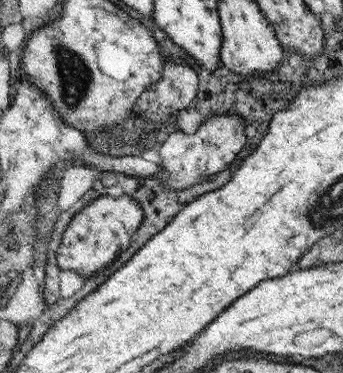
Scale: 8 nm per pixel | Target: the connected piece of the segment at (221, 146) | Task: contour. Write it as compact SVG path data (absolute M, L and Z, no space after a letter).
M223 108L229 110L229 114L221 114L221 116L211 116L207 120L203 120L199 124L199 128L193 134L183 134L183 132L175 132L169 134L163 140L163 146L159 146L159 166L161 172L157 178L161 178L163 188L167 186L169 190L183 190L183 188L191 188L197 186L201 182L205 182L207 178L211 178L213 174L223 172L225 168L229 168L229 164L235 160L235 154L243 148L245 140L245 124L239 116L235 116L235 108Z

